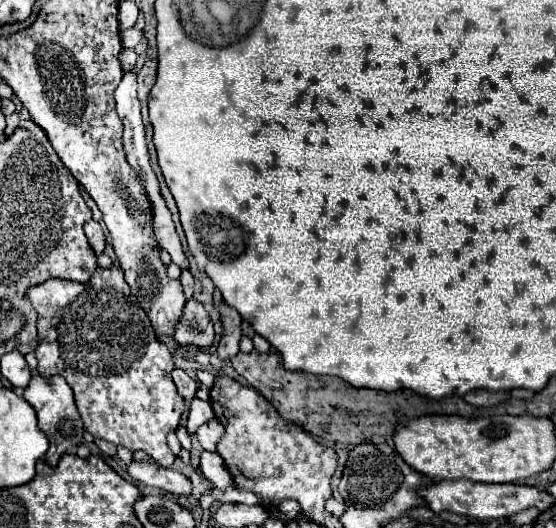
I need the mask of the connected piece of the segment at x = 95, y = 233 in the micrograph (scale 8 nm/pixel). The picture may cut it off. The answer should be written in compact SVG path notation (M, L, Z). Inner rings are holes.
M91 219L91 221L87 221L87 223L83 225L83 229L85 229L85 235L87 235L93 251L95 251L97 255L101 255L103 249L105 249L105 235L103 235L101 225Z

